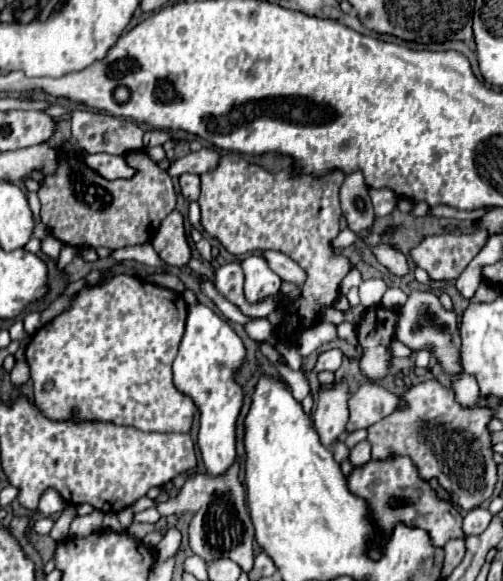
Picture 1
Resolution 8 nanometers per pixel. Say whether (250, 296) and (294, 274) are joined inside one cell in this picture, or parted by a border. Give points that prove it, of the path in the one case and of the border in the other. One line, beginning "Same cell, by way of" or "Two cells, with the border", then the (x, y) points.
Two cells, with the border (263, 252), (271, 270), (281, 278), (282, 282)

